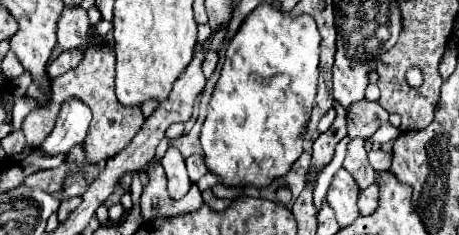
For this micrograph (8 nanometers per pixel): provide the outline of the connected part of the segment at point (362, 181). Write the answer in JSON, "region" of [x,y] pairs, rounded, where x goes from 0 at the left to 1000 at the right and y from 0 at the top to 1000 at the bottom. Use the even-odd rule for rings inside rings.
{"region":[[[769,587],[760,604],[760,647],[756,647],[756,672],[747,689],[747,715],[756,715],[769,740],[769,757],[778,766],[786,809],[808,791],[821,766],[817,723],[808,715],[808,698],[800,681],[800,638],[795,638],[791,587]]]}

